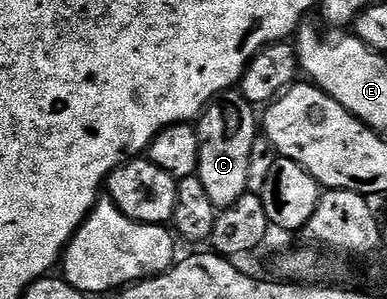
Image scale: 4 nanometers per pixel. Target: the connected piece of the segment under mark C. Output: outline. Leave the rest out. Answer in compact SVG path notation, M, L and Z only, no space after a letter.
M227 91L202 110L202 116L196 121L196 128L200 139L200 163L196 176L200 183L204 183L204 191L208 194L208 199L212 199L215 207L220 211L232 207L236 199L248 192L248 159L252 159L252 143L260 135L259 114L255 106L249 105L242 98L241 92Z

